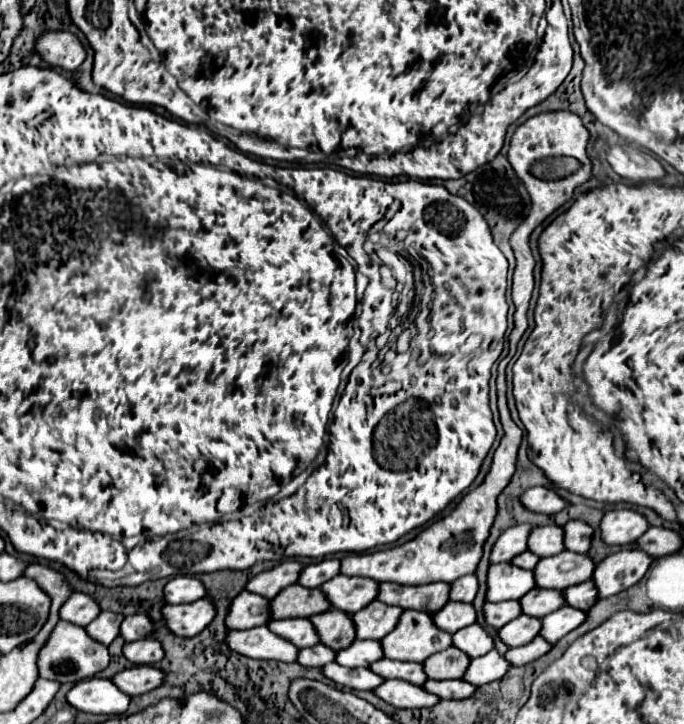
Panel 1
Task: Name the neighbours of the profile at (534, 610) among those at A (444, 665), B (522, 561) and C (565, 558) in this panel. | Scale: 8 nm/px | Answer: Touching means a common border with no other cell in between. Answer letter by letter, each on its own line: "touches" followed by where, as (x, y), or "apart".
A: apart
B: apart
C: touches (548, 588)

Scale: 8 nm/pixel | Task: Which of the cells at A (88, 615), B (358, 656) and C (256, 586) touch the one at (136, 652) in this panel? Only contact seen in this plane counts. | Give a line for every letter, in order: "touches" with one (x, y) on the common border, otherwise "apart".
A: apart
B: apart
C: apart

